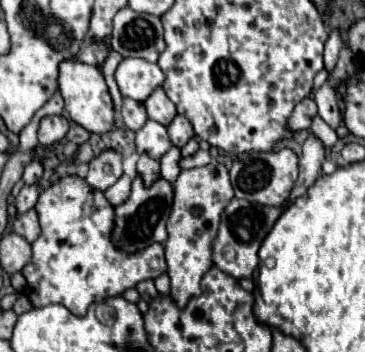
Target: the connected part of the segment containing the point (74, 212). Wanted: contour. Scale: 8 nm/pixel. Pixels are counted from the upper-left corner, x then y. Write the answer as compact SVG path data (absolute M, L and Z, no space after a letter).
M66 176L42 190L36 202L36 212L40 216L42 232L38 240L32 242L34 254L24 270L24 276L30 276L26 296L34 308L56 302L66 306L72 314L84 316L90 304L120 296L126 288L134 288L138 282L166 272L164 248L160 244L152 244L136 254L124 254L112 248L112 206L104 200L102 192L88 188L84 178Z

